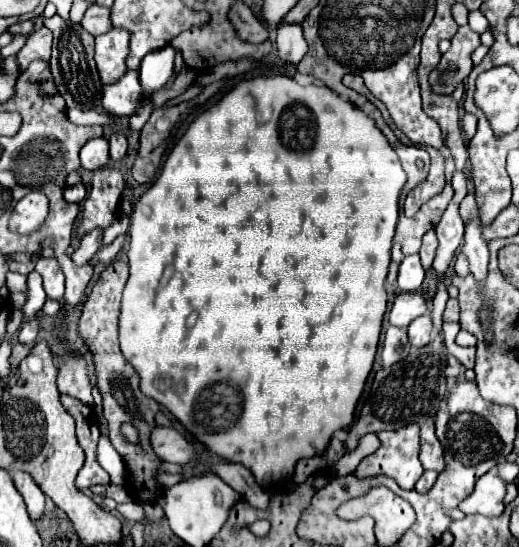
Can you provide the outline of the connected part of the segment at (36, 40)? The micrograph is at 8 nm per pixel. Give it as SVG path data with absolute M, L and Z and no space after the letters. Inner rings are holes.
M44 26L40 30L34 30L17 54L21 72L36 58L48 60L50 58L50 48L52 48L52 32L48 28L44 28Z

